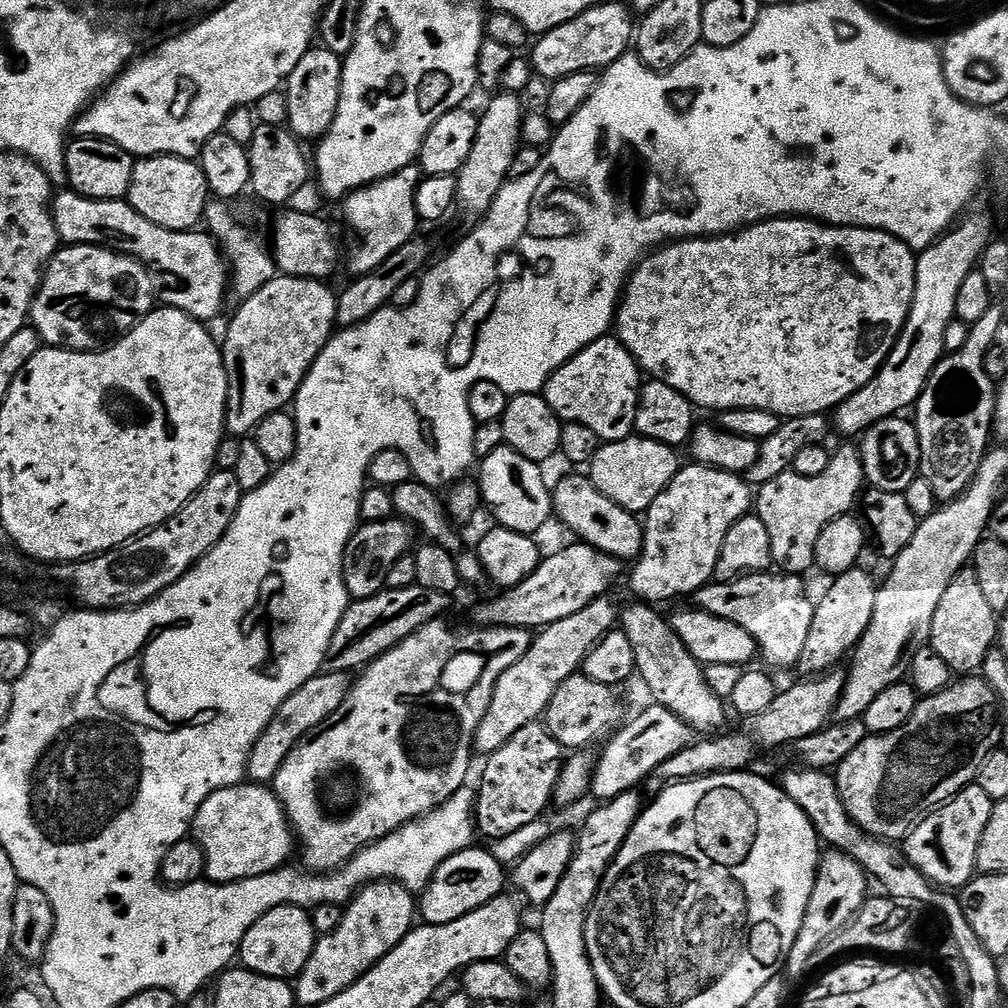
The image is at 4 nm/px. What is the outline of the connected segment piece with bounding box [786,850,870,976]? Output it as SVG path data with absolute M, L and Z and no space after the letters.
M835 850L825 851L821 855L814 894L810 894L810 906L806 906L802 930L798 930L798 938L794 938L794 946L786 961L786 972L792 976L800 976L809 971L808 963L811 956L818 951L818 946L837 936L860 913L860 908L870 896L868 884L870 885L868 873L853 856Z

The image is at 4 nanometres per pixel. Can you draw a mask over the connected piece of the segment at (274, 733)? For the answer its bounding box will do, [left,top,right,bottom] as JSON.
[247,671,349,785]

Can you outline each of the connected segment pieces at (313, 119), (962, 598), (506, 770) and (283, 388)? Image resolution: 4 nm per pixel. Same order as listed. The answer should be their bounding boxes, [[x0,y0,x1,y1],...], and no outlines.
[[286,46,343,142],[930,566,998,674],[474,722,566,842],[222,274,337,438]]

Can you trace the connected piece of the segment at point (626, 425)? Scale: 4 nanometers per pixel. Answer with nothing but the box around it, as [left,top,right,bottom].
[542,334,642,442]

